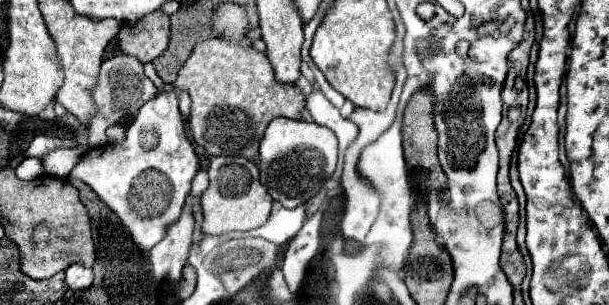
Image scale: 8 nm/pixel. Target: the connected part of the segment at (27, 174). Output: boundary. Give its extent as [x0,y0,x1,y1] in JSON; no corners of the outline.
[16,157,40,179]

